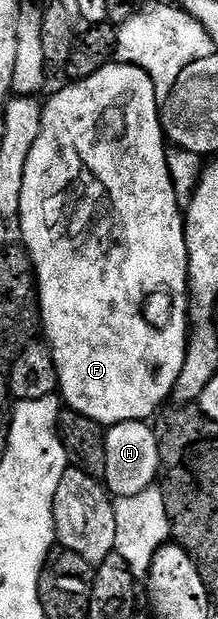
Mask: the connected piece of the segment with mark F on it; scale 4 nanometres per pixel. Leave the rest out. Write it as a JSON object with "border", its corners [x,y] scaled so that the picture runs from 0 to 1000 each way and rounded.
{"border":[[[518,99],[450,111],[450,118],[317,132],[307,137],[317,141],[284,142],[261,153],[229,155],[197,168],[188,215],[119,257],[83,354],[92,380],[110,384],[101,397],[147,417],[147,433],[165,438],[193,541],[220,562],[239,565],[248,590],[266,596],[271,643],[326,662],[376,674],[413,674],[413,680],[454,683],[491,693],[528,683],[693,679],[757,656],[752,648],[794,643],[807,617],[835,603],[835,590],[862,575],[872,540],[849,346],[835,342],[830,323],[807,320],[798,292],[784,291],[780,273],[766,270],[761,220],[752,205],[734,200],[739,168],[716,162],[706,134],[651,110]]]}

